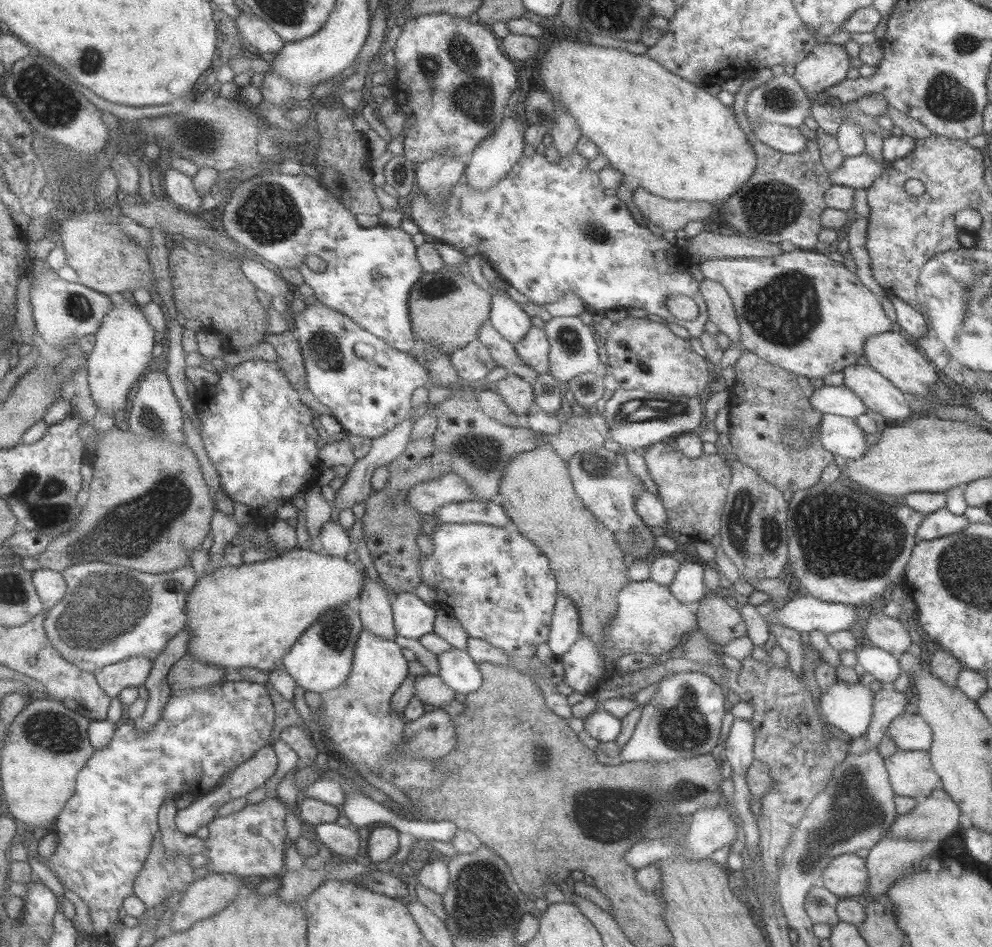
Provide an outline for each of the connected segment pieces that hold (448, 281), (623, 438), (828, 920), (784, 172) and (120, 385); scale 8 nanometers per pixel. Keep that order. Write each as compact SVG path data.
M444 268L439 272L427 272L411 292L411 315L419 342L437 344L446 354L466 348L481 338L481 330L491 320L493 294L483 290L465 274L457 274Z
M618 388L613 392L612 397L606 401L604 419L608 422L609 439L618 442L624 452L641 452L650 445L665 442L671 436L678 436L684 433L692 433L700 426L702 420L702 404L699 396L672 396L656 395L646 393L640 389Z
M824 886L812 887L806 898L805 911L813 924L828 924L833 927L841 920L836 912L836 905L842 898L832 894Z
M808 141L800 154L784 154L764 143L753 145L759 161L754 174L728 200L721 202L719 211L728 231L739 236L756 238L770 244L792 244L802 250L820 248L818 233L820 218L826 210L826 190L832 186L816 141Z
M115 299L115 309L106 318L102 330L96 335L96 347L89 357L87 369L91 394L98 410L123 414L128 406L130 392L136 382L142 381L152 369L158 331L148 320L142 305L132 305L129 301Z

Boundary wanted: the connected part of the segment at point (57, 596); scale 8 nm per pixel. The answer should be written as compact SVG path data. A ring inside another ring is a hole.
M42 568L35 571L35 583L48 611L68 596L69 584L63 572Z

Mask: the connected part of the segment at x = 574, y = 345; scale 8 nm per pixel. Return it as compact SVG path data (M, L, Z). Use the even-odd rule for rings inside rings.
M558 316L546 322L546 327L551 350L551 373L563 383L570 383L577 376L584 373L594 373L604 378L609 372L606 364L602 363L598 355L598 347L601 345L593 325L584 324L584 320L578 316Z

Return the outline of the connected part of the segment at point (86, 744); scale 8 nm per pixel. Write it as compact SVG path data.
M56 698L36 699L11 724L11 733L2 752L1 775L7 813L14 816L23 824L37 828L43 833L53 822L59 820L68 801L75 796L79 789L79 774L95 757L97 749L91 739L91 722L88 715L72 710L66 703Z

